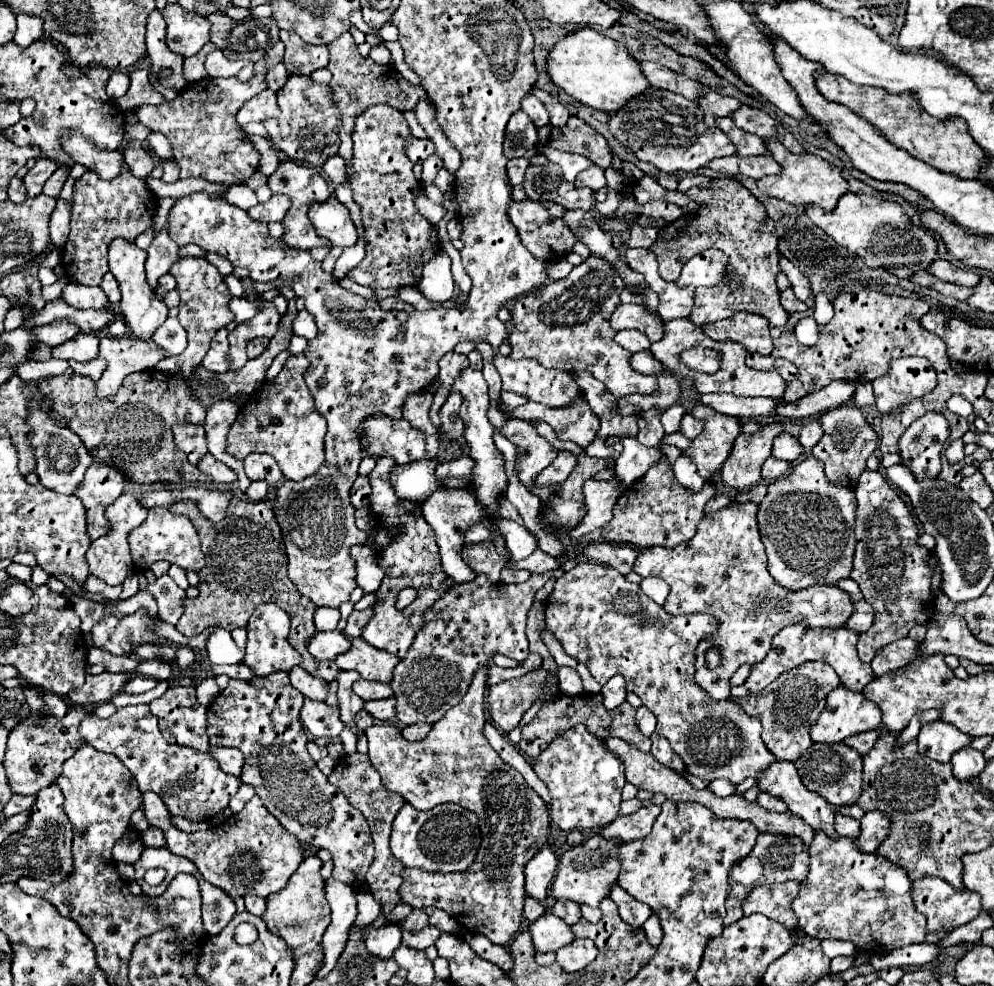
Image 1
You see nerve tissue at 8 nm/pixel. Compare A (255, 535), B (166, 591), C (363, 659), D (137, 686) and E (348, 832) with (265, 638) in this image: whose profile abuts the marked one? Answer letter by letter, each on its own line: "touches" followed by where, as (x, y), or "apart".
A: touches (289, 625)
B: apart
C: apart
D: apart
E: touches (271, 672)

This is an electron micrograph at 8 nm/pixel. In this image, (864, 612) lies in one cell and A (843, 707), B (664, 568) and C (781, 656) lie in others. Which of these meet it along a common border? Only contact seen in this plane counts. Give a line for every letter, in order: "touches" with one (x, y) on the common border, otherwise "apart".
A: apart
B: touches (851, 614)
C: touches (851, 629)

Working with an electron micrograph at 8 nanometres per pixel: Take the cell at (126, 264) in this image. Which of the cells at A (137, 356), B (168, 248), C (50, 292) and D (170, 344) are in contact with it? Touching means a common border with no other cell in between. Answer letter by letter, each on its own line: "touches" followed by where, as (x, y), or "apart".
A: touches (140, 338)
B: touches (145, 274)
C: apart
D: touches (159, 326)

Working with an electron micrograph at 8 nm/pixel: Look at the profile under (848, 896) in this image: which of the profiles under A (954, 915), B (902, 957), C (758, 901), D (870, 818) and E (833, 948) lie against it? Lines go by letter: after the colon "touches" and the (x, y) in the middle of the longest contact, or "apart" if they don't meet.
A: touches (918, 908)
B: touches (898, 948)
C: touches (791, 904)
D: touches (860, 848)
E: touches (843, 940)

